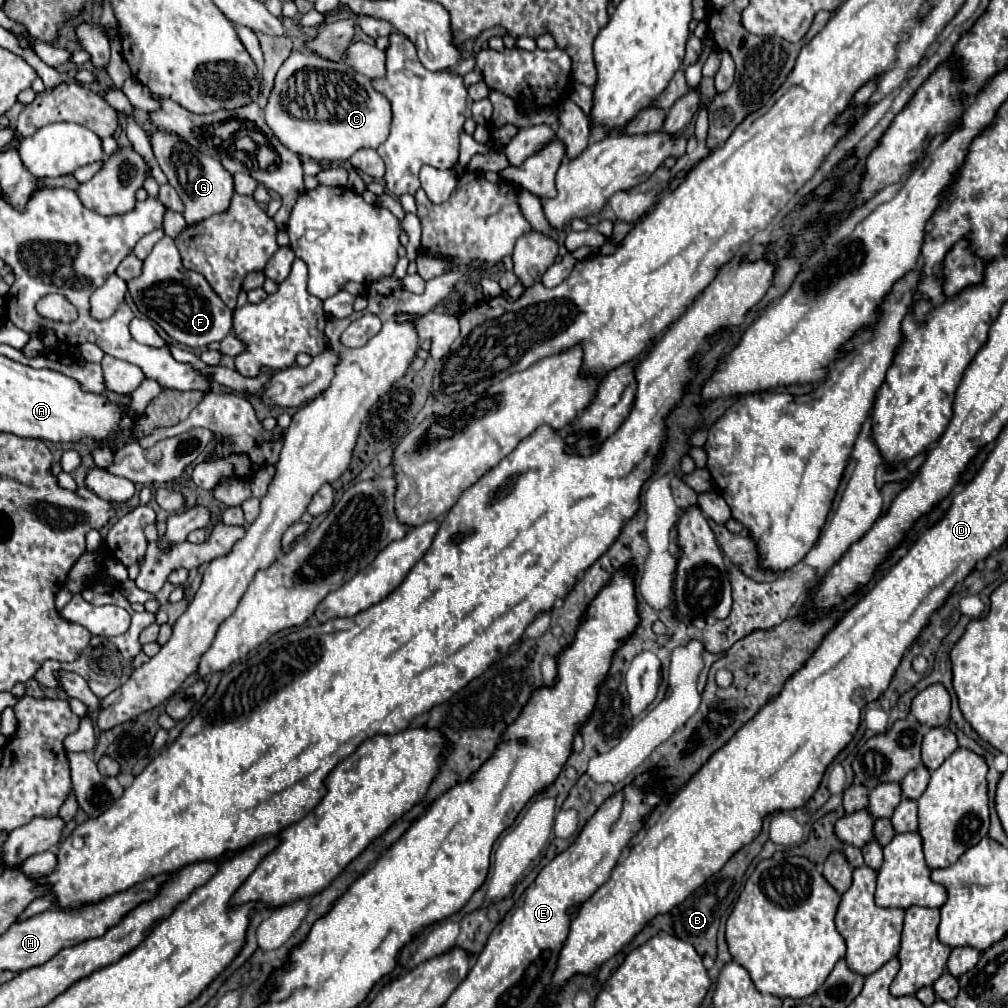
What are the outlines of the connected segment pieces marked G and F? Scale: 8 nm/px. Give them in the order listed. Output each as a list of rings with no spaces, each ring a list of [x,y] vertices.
[[[156,130],[156,132],[148,134],[148,138],[150,138],[154,156],[156,156],[162,172],[166,174],[168,182],[174,186],[174,190],[180,194],[180,198],[186,206],[184,218],[188,224],[198,224],[198,222],[210,218],[212,214],[224,212],[230,206],[230,200],[234,194],[234,176],[222,166],[220,160],[204,156],[202,152],[198,152],[194,146],[184,142],[174,132]]]
[[[164,236],[152,248],[144,260],[142,274],[128,282],[128,290],[140,312],[160,324],[162,330],[178,344],[202,348],[206,344],[220,342],[232,332],[232,310],[222,302],[202,274],[184,268],[180,252],[170,236]]]

